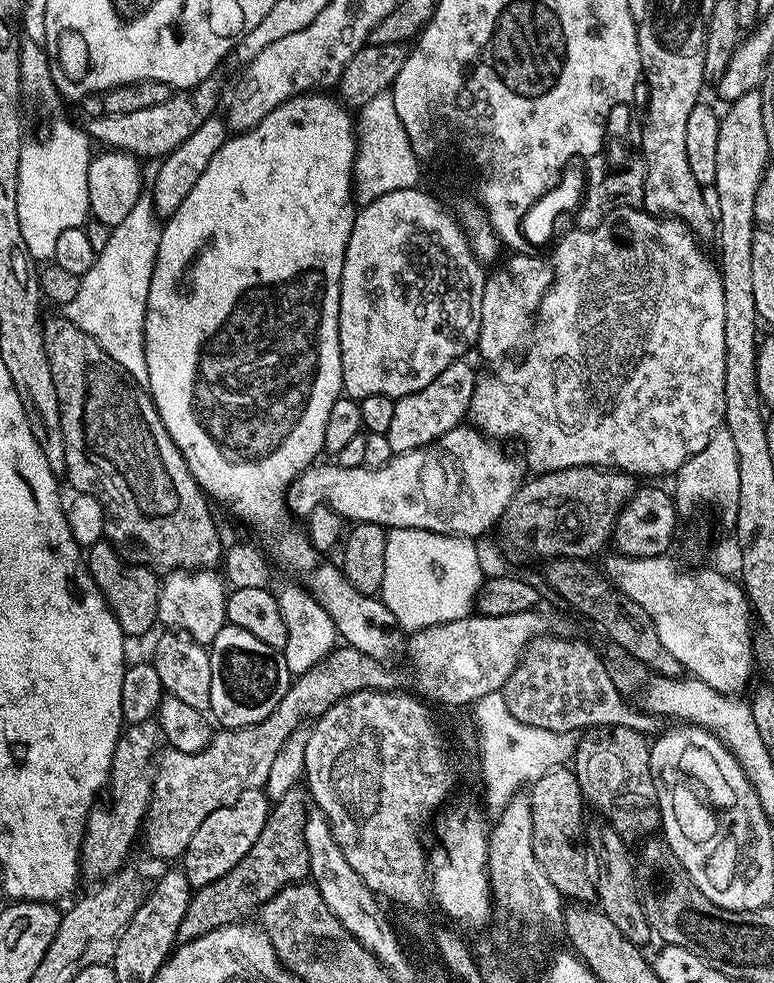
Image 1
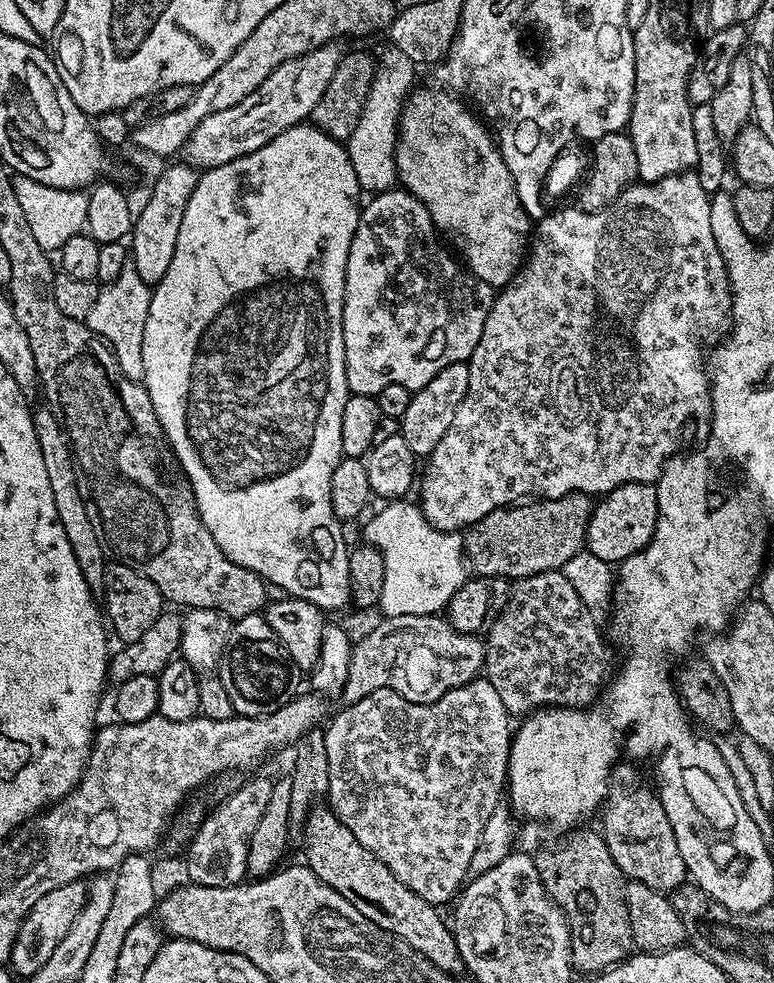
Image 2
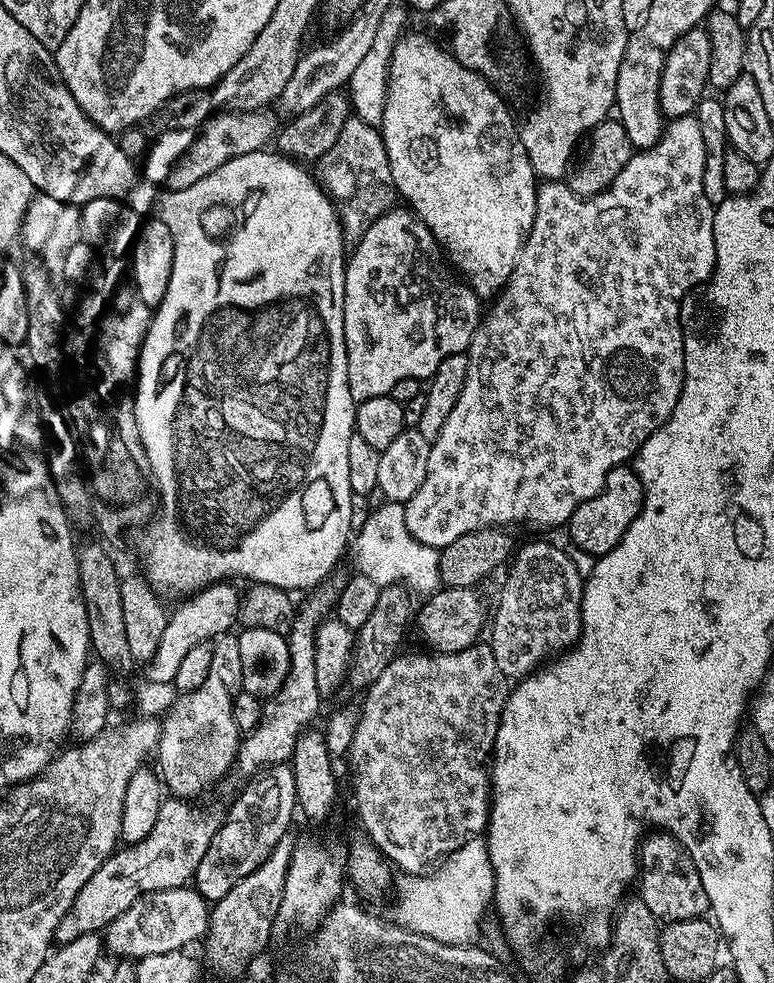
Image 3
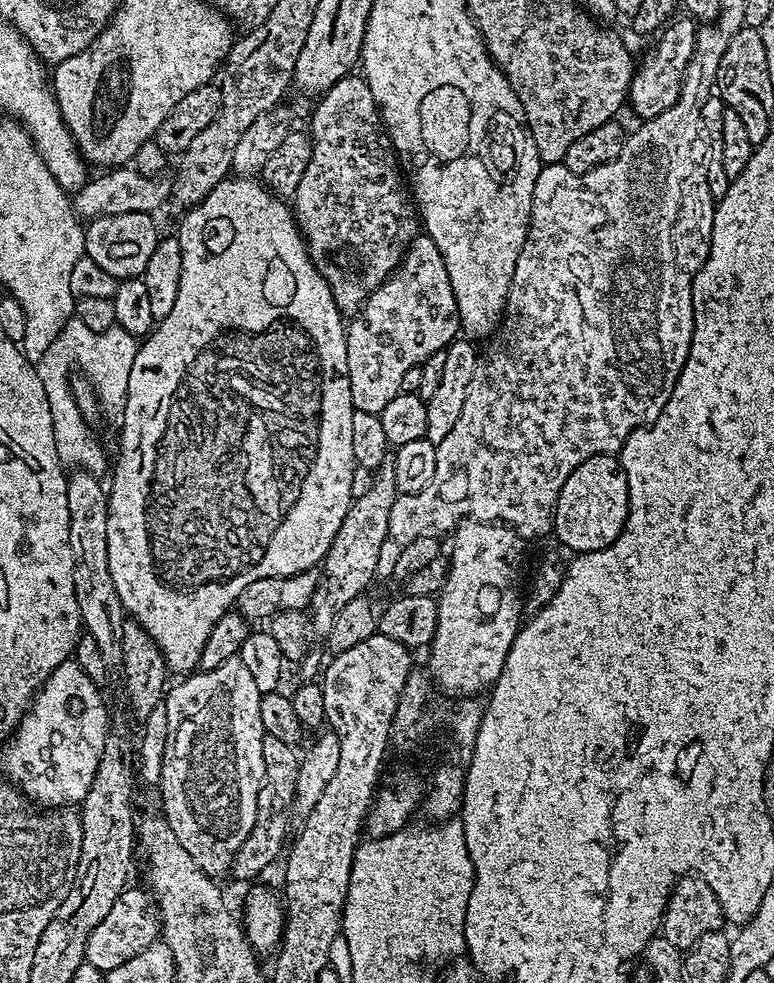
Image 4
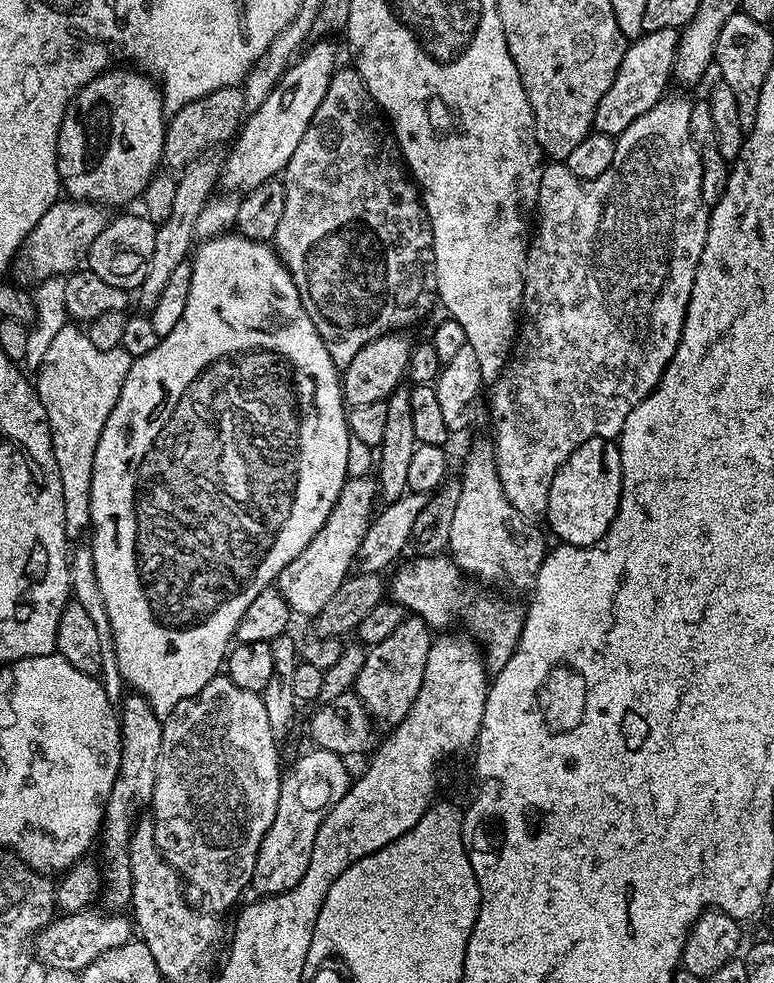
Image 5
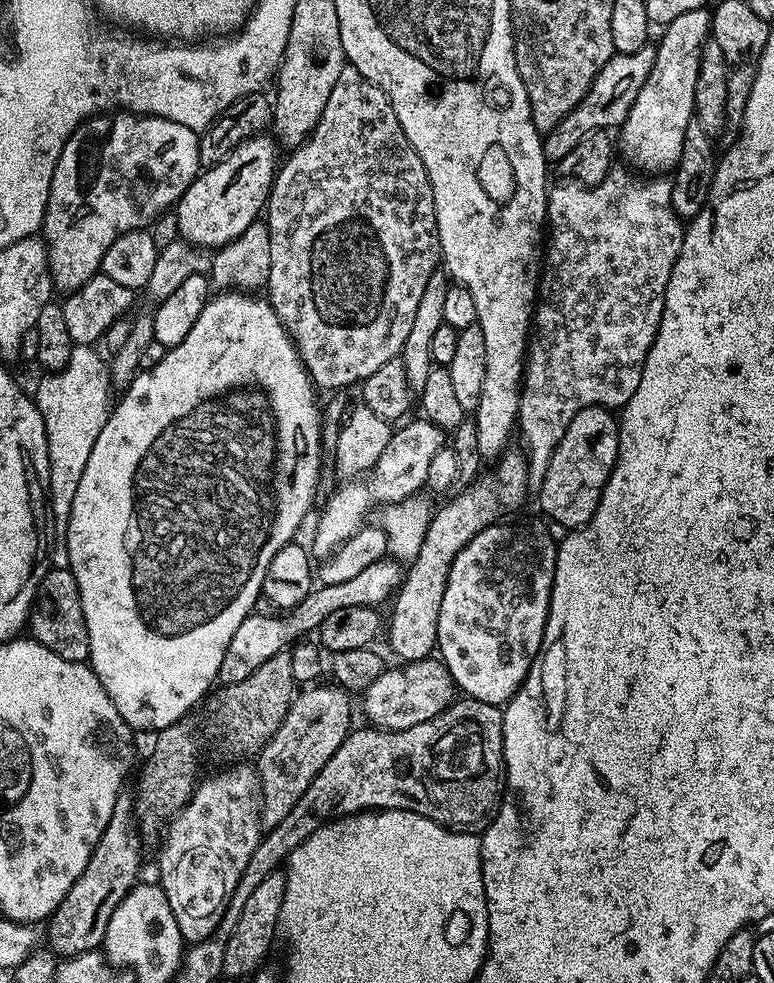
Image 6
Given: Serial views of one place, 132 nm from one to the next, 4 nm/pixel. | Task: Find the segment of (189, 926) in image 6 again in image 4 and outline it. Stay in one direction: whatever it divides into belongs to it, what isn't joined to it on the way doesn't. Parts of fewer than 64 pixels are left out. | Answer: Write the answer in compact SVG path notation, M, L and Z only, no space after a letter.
M231 656L214 670L197 670L181 680L184 680L181 684L173 683L167 689L162 705L165 724L162 731L166 734L166 754L158 785L164 803L162 815L170 830L174 830L174 838L178 838L182 850L198 862L207 876L220 878L231 869L242 842L250 838L258 814L258 790L266 774L266 762L262 762L262 742L266 735L260 713L262 693L254 686L254 677L239 656Z

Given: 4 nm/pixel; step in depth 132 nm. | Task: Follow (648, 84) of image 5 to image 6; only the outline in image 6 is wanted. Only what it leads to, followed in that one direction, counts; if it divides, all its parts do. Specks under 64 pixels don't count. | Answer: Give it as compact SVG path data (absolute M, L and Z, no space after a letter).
M645 46L637 52L616 52L609 58L606 66L598 70L582 102L578 102L578 106L574 106L574 110L570 110L570 114L566 114L566 118L562 118L562 122L558 122L558 126L543 137L544 158L549 165L559 165L560 160L566 158L566 154L570 154L570 150L574 150L582 138L586 138L586 134L616 130L626 122L626 114L630 114L630 106L634 106L638 90L642 90L646 78L650 78L655 53L655 47Z

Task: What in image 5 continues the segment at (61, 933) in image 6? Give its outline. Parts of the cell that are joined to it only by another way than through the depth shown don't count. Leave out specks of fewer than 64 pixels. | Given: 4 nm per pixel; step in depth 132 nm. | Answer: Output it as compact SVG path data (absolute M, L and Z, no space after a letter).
M135 694L123 697L122 705L119 707L120 717L120 769L118 778L114 778L114 786L110 790L108 803L104 805L104 823L102 831L98 836L98 848L100 846L99 859L102 861L102 900L109 904L109 909L124 910L129 907L132 898L132 875L130 874L130 838L132 829L138 819L136 813L136 800L151 801L154 794L154 782L158 778L158 758L162 754L162 730L164 720L146 702L146 698Z

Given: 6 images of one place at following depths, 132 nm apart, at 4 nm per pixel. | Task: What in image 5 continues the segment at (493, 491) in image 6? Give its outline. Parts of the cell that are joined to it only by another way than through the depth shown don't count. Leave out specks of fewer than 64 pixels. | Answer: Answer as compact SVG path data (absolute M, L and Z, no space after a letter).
M412 614L388 638L367 649L365 664L358 674L354 691L379 723L381 720L387 726L395 726L406 718L419 687L422 686L426 654L430 654L433 639L434 632L428 623L420 616Z

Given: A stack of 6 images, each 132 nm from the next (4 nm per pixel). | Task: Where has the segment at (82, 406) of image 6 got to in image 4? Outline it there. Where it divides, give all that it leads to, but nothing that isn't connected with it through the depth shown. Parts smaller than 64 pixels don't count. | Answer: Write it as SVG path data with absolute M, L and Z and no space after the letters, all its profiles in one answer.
M68 320L66 326L56 333L54 342L46 346L46 354L34 366L38 378L42 378L42 386L46 390L46 398L50 402L50 418L54 422L54 442L58 450L60 463L72 470L88 472L100 478L109 471L110 456L104 453L100 440L88 429L89 421L80 413L80 408L72 397L68 368L77 364L81 368L83 379L92 383L96 391L96 399L101 409L108 412L123 413L130 386L130 366L134 366L137 337L126 334L121 328L111 328L105 332L89 330L81 320Z

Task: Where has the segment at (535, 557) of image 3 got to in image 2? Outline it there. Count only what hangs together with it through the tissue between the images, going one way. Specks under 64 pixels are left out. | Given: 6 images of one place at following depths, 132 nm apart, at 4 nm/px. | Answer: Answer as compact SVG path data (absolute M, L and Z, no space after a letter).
M562 570L542 571L513 581L507 604L490 623L484 641L484 678L488 680L511 717L522 718L543 708L589 707L600 694L598 690L606 670L606 648L595 622L578 592Z

